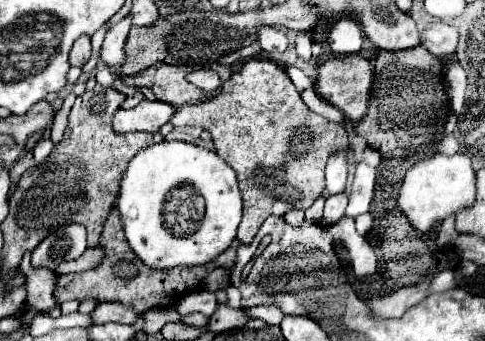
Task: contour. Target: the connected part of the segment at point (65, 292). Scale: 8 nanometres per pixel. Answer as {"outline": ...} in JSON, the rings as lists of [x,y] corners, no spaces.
{"outline":[[[113,209],[103,233],[99,239],[99,245],[105,249],[105,259],[99,267],[83,273],[71,273],[71,275],[55,275],[55,291],[53,297],[57,303],[71,301],[71,299],[87,299],[87,297],[97,297],[99,301],[119,301],[123,305],[131,305],[137,313],[145,313],[153,307],[169,307],[173,305],[173,295],[175,303],[187,293],[187,283],[191,281],[187,267],[171,267],[171,269],[153,269],[147,267],[129,247],[123,231],[123,223]]]}

